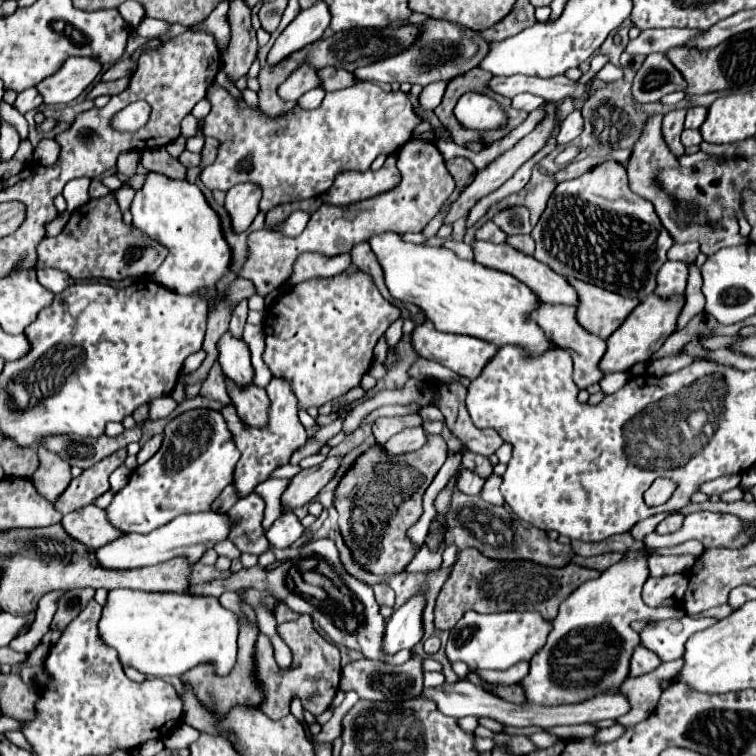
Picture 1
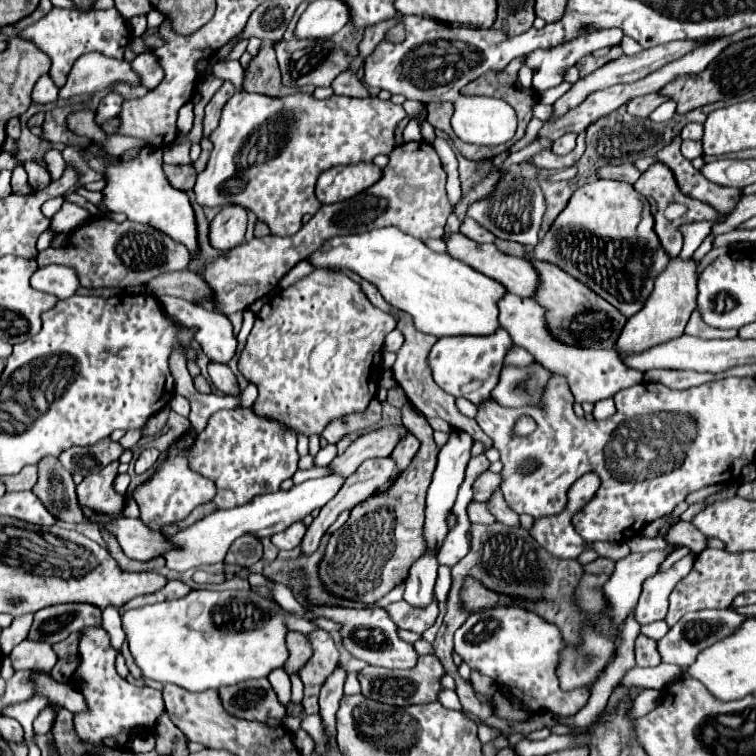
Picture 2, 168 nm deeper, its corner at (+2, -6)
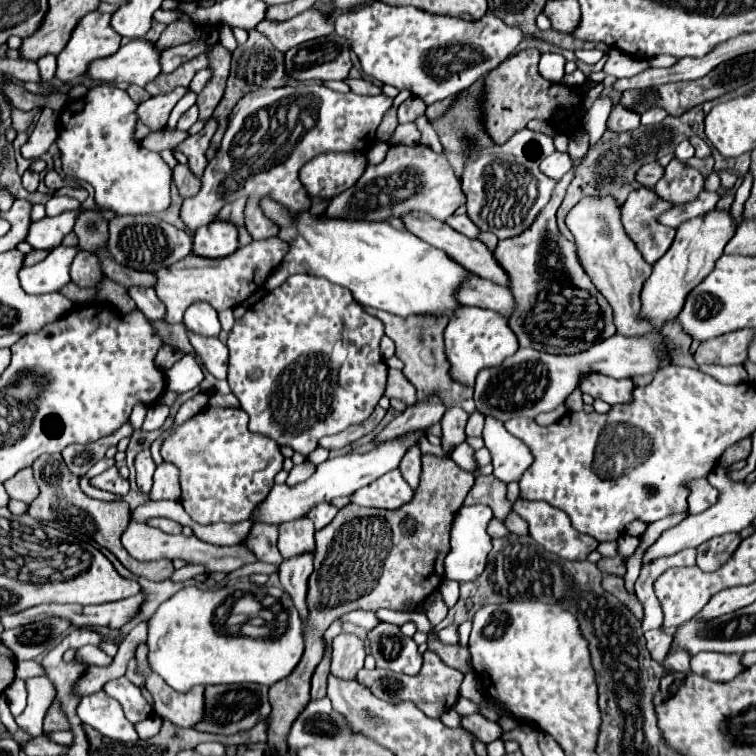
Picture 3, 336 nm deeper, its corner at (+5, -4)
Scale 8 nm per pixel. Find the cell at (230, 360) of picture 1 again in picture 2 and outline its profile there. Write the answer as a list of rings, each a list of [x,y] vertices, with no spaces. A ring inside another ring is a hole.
[[[165,296],[165,298],[159,298],[159,302],[163,302],[165,310],[181,324],[199,330],[195,334],[195,340],[201,344],[203,352],[209,356],[211,362],[217,362],[217,364],[231,362],[231,358],[237,352],[237,338],[233,336],[231,322],[227,320],[227,316],[209,312],[183,298]]]

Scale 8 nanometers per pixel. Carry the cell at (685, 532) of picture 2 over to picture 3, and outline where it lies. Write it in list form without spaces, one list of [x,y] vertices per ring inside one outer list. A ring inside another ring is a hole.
[[[722,534],[722,536],[710,538],[706,544],[700,544],[698,568],[704,572],[718,570],[722,564],[726,564],[726,560],[730,560],[730,556],[740,546],[740,542],[742,542],[740,534]]]

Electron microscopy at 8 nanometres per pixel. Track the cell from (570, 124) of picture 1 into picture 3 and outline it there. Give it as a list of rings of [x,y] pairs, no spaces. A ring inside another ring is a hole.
[[[562,152],[550,154],[550,156],[544,158],[542,164],[540,164],[542,174],[546,174],[548,178],[552,178],[552,180],[556,180],[556,182],[558,182],[570,168],[572,168],[572,160],[570,160],[568,154],[562,154]]]

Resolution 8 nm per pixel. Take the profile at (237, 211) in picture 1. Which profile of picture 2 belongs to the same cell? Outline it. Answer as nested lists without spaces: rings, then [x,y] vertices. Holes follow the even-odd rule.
[[[237,204],[223,206],[221,212],[211,220],[209,240],[217,250],[231,250],[245,240],[247,210]]]

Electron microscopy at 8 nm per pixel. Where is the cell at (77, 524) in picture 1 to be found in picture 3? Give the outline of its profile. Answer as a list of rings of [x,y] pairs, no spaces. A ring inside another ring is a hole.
[[[130,520],[126,532],[122,534],[122,544],[138,560],[162,560],[162,558],[174,560],[174,558],[182,558],[188,564],[204,564],[208,572],[224,572],[224,574],[258,560],[250,552],[248,546],[240,546],[240,544],[234,544],[234,546],[212,546],[212,544],[200,542],[194,536],[192,538],[186,538],[182,534],[170,536],[170,534],[164,534],[162,530],[158,530],[158,528],[152,528],[148,524],[138,524],[134,520]]]

